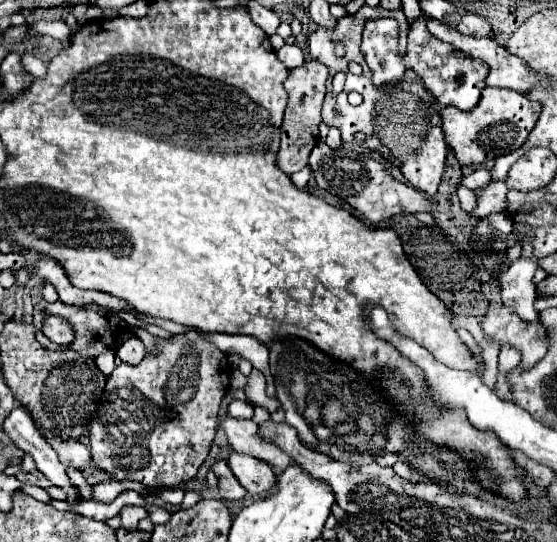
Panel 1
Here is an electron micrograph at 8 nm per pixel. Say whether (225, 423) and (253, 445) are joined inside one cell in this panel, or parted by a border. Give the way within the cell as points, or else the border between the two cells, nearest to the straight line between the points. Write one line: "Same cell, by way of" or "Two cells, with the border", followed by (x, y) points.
Same cell, by way of (241, 431)

